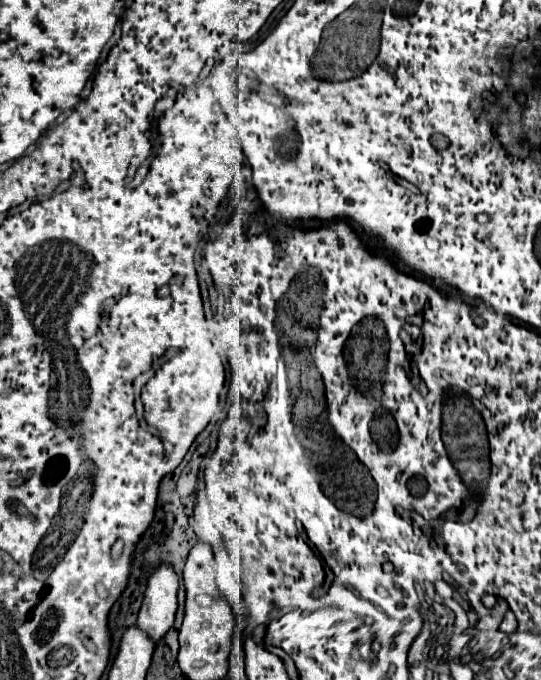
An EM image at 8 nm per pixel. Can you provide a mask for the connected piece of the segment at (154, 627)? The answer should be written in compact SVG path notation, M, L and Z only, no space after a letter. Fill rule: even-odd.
M161 562L147 580L147 590L139 610L137 626L143 628L155 642L173 626L177 612L179 576L175 568Z

